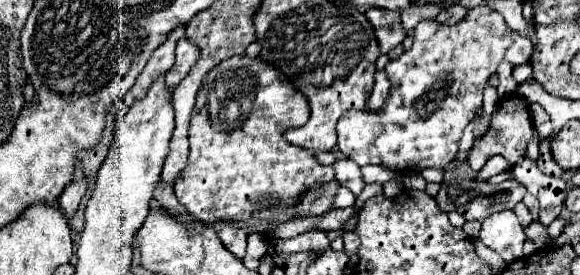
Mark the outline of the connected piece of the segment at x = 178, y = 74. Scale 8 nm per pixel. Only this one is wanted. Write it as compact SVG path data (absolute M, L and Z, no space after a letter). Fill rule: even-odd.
M187 37L177 41L177 49L175 49L175 63L173 67L167 71L165 75L165 83L175 89L183 77L189 73L189 69L195 65L195 61L199 59L199 51L195 51L195 43Z

